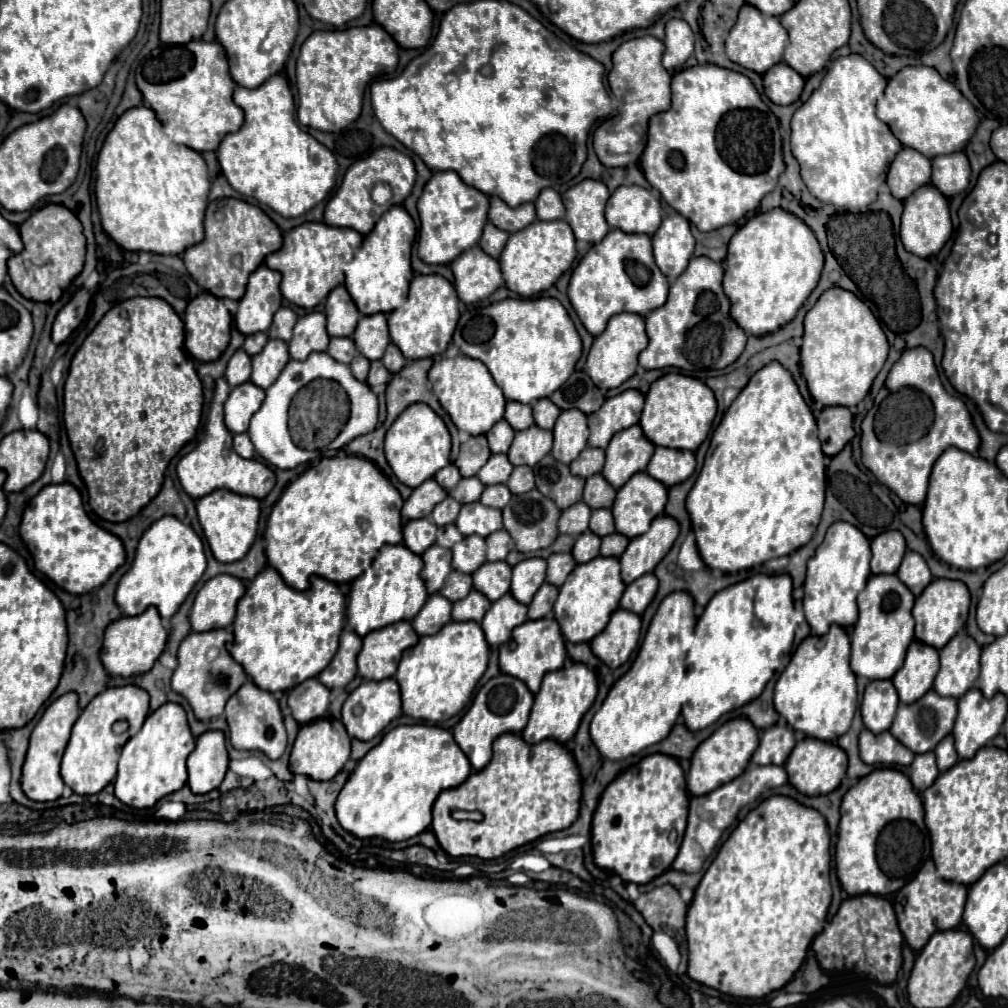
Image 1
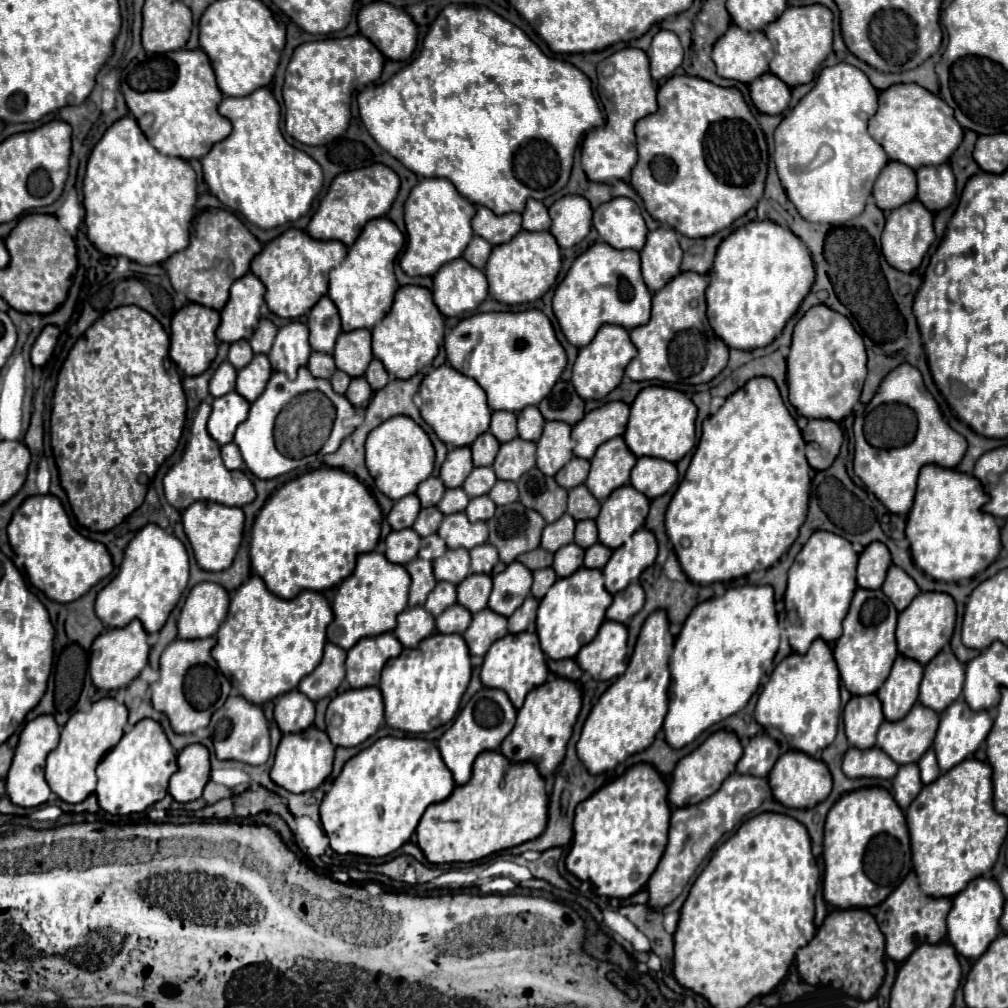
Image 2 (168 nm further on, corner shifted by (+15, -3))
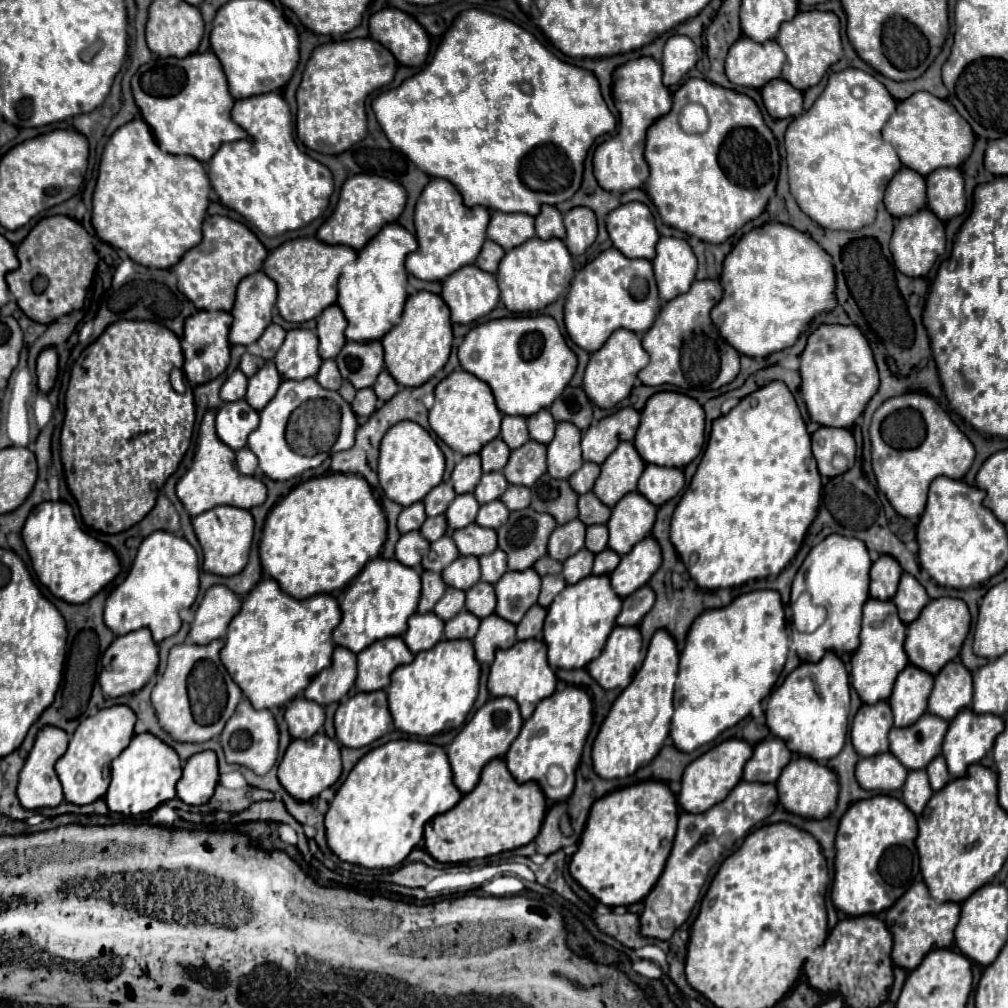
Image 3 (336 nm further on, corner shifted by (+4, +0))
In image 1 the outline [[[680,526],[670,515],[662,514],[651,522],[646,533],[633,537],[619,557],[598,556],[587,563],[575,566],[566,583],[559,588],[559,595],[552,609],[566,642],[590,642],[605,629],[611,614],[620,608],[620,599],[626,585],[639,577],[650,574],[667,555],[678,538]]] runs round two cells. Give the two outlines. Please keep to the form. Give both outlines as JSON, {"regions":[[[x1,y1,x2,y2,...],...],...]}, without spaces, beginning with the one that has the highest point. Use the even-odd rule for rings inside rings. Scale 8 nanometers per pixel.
{"regions":[[[662,514,651,522,646,533,633,537,620,555,621,577,626,585,650,574,667,555,678,538,680,526,670,515]],[[598,556,587,563,577,564,566,583,559,588,559,595,552,609,566,642,589,643,595,635,601,633,611,614,620,608,620,599,625,588,618,557]]]}

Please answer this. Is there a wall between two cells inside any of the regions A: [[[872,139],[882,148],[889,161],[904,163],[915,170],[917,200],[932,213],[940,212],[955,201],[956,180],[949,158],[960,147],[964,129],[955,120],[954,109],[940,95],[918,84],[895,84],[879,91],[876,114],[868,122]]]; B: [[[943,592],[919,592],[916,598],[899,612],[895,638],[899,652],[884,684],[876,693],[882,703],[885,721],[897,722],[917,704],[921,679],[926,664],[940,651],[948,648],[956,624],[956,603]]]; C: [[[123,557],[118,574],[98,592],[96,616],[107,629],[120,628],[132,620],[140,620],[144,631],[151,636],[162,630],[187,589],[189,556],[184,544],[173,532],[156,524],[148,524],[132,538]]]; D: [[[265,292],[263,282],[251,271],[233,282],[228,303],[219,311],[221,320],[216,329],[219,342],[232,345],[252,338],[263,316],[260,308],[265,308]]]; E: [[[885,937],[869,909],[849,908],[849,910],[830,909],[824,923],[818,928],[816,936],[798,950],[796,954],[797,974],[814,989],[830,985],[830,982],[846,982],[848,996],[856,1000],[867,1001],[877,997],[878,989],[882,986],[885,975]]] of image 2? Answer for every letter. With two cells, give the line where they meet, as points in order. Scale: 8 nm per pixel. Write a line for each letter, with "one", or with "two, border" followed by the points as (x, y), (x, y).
A: two, border (948, 163), (924, 165), (915, 170)
B: two, border (899, 655), (902, 654), (915, 659), (925, 666)
C: one
D: one
E: one

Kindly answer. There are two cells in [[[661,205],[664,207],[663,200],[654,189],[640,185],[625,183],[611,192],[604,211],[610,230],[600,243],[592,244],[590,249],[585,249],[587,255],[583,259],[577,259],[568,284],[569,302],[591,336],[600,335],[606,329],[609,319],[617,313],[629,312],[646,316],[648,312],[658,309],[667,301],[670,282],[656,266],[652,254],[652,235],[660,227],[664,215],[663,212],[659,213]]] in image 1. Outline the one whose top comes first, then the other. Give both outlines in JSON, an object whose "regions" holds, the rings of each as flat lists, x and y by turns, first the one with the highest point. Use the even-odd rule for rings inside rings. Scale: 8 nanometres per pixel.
{"regions":[[[625,183,611,192,605,220,610,228,652,236,662,222,661,205,663,200,654,189]],[[610,228,609,232,598,244,592,244,585,249,587,255,577,259,573,266,573,274,569,279,568,298,581,320,581,324,591,336,600,335,606,329,607,323,617,313,629,312,646,316,648,312,658,309,667,301,670,282,664,273,656,266,652,254,652,236,642,233,625,233,620,229]]]}

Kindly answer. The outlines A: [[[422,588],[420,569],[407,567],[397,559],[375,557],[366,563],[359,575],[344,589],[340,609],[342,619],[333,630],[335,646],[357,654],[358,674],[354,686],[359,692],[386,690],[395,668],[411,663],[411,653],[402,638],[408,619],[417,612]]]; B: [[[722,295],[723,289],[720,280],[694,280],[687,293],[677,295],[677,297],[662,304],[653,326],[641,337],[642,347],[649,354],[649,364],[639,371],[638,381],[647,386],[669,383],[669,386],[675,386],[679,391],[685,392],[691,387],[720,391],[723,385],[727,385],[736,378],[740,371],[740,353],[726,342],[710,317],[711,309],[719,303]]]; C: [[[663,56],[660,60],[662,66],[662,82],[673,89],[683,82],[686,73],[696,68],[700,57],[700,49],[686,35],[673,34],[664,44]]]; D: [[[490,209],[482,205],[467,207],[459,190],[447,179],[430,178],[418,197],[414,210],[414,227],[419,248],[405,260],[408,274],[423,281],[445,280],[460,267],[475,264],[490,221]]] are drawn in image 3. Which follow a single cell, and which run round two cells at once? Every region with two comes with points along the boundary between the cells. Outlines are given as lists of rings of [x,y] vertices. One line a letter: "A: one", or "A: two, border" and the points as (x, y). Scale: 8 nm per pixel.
A: two, border (401, 637), (396, 635), (379, 638), (365, 646), (357, 654)
B: one
C: one
D: one

